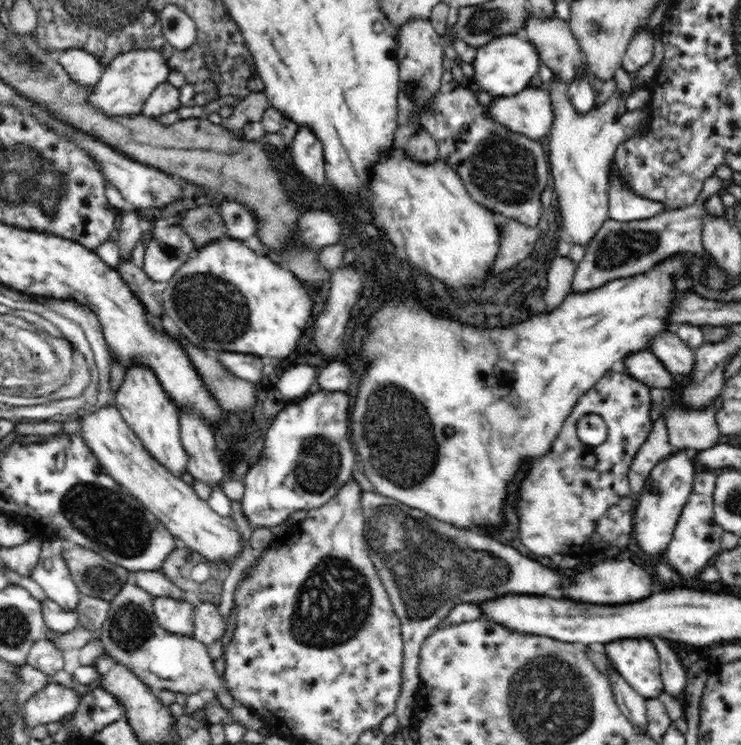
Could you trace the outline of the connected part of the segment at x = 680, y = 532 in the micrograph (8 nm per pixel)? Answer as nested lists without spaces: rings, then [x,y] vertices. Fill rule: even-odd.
[[[706,470],[699,472],[695,477],[693,493],[678,517],[670,544],[664,552],[664,560],[678,572],[680,578],[698,577],[702,569],[710,565],[713,556],[721,549],[720,543],[725,530],[714,520],[713,492],[716,480],[716,474]]]

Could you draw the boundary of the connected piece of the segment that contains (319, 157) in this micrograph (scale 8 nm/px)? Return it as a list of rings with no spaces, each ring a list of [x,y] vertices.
[[[300,126],[296,136],[293,137],[292,144],[290,144],[291,156],[293,160],[293,168],[307,178],[311,185],[321,188],[325,182],[324,172],[324,151],[322,150],[322,141],[315,136],[315,133],[306,126]]]

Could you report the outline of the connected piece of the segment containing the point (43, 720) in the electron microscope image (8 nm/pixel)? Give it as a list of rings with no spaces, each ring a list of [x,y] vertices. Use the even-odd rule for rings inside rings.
[[[50,681],[42,690],[33,694],[22,708],[22,719],[28,729],[38,724],[50,724],[70,718],[78,708],[81,696],[72,688]]]

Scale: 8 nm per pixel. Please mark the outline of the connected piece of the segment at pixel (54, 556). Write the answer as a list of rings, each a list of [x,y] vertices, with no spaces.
[[[60,539],[42,541],[38,564],[30,576],[44,590],[48,599],[57,602],[65,610],[76,610],[83,594],[74,583],[62,557],[65,546],[65,542]]]

